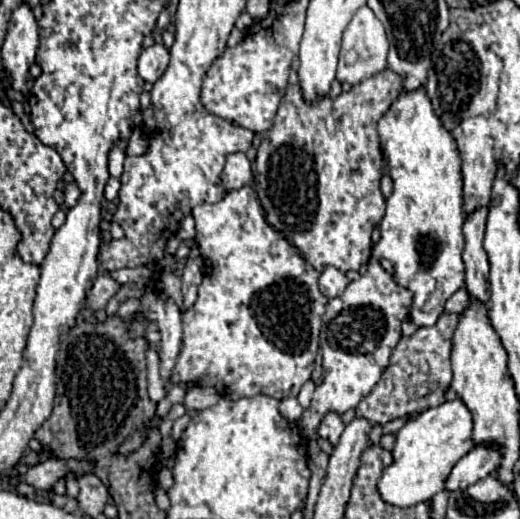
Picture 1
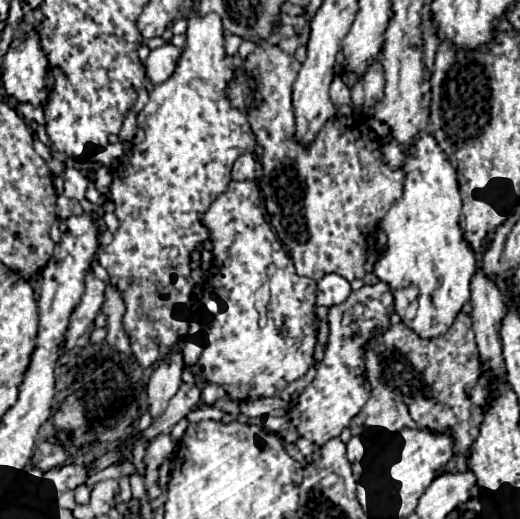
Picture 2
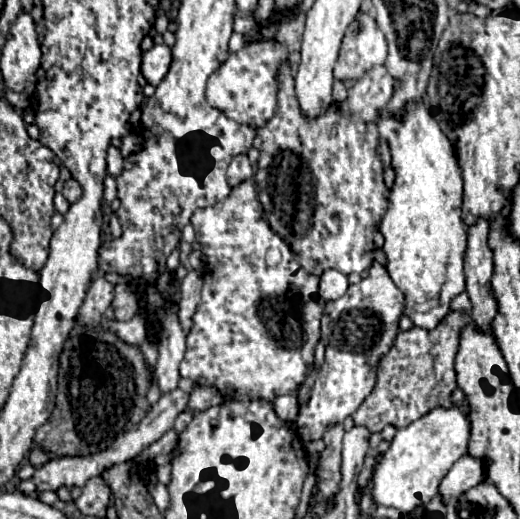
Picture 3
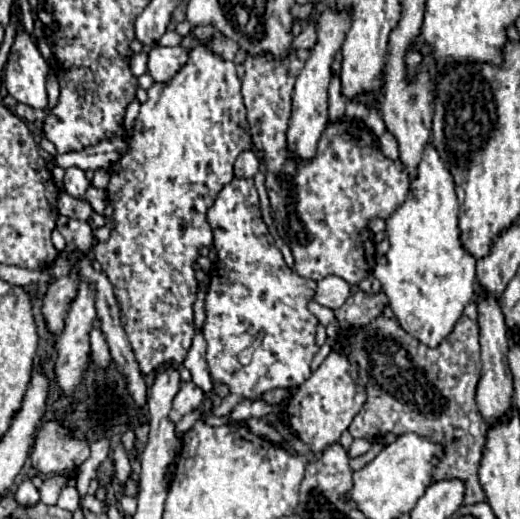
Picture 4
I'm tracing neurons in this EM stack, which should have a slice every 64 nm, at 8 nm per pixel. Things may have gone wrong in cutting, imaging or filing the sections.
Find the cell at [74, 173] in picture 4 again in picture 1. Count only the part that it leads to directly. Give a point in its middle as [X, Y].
[72, 193]

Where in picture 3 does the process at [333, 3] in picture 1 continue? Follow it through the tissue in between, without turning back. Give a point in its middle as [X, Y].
[340, 0]

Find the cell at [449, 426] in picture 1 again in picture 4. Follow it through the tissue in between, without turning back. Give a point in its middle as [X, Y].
[389, 487]

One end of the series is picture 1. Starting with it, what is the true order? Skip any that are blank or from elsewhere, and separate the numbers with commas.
1, 3, 2, 4

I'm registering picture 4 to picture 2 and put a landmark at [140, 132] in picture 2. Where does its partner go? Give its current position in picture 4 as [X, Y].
[140, 132]

